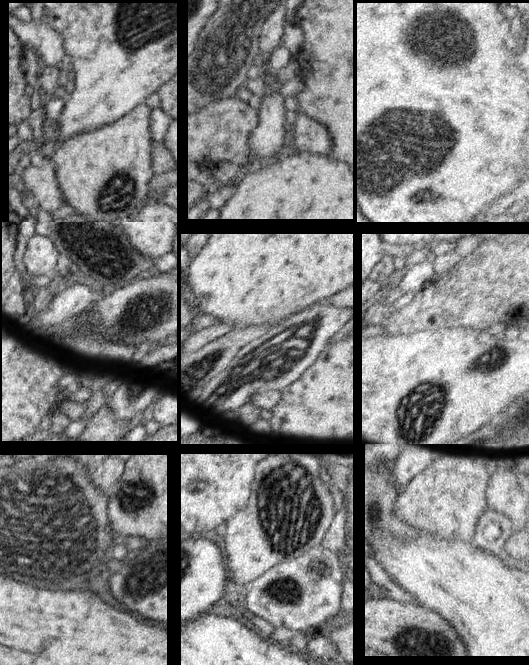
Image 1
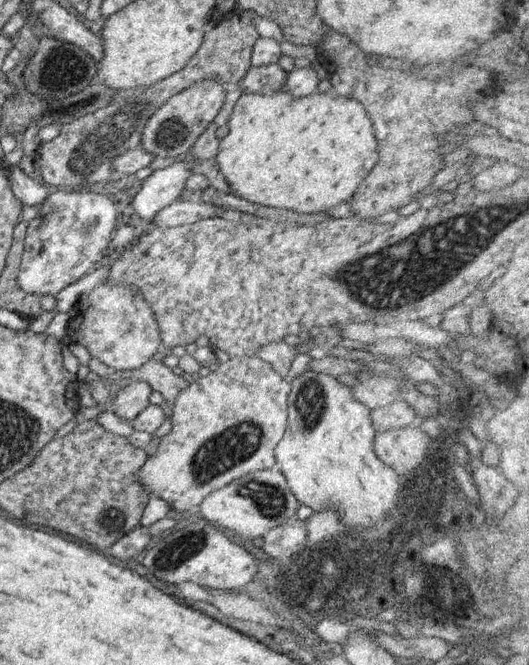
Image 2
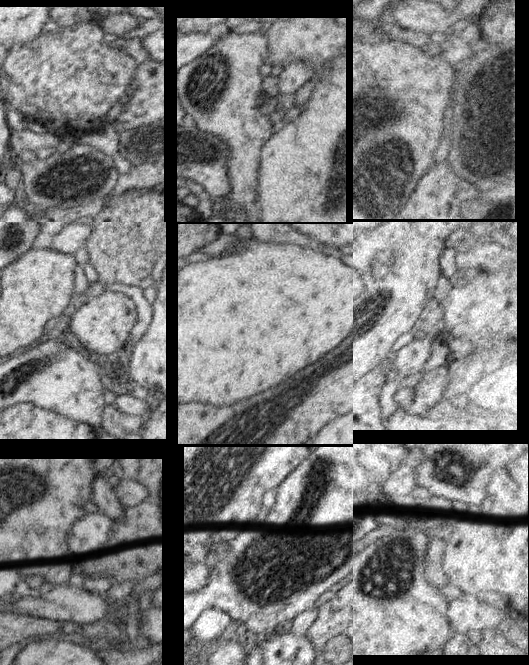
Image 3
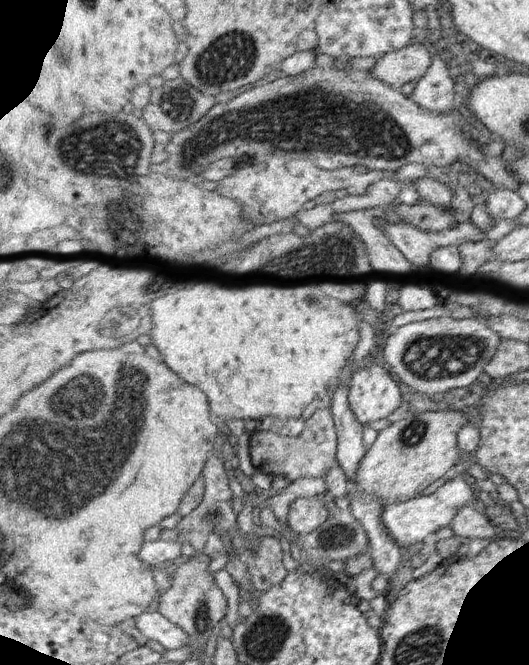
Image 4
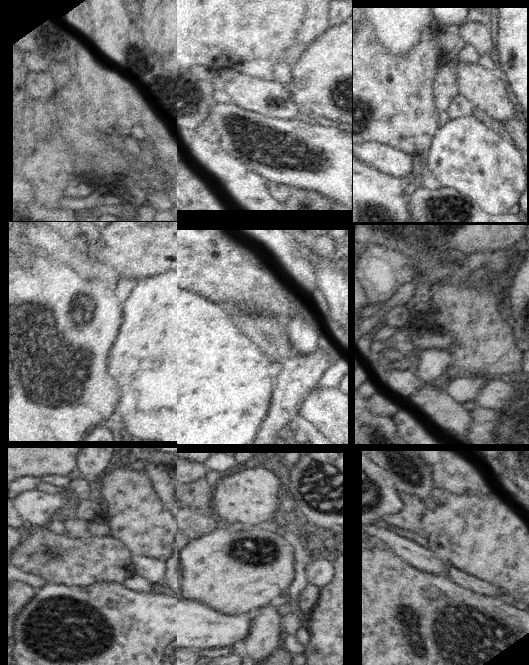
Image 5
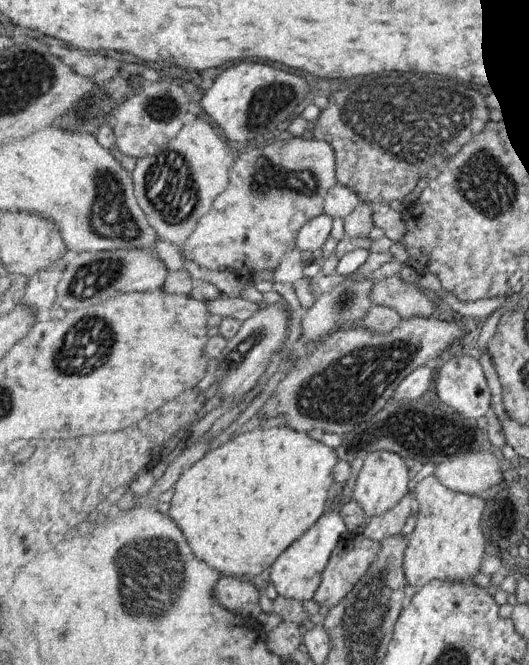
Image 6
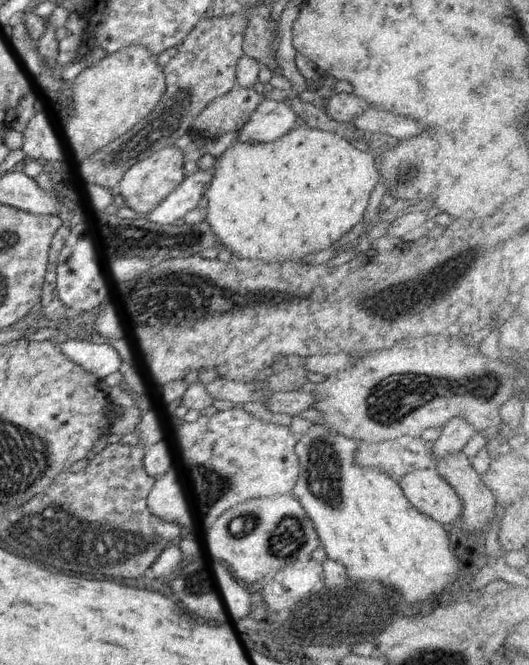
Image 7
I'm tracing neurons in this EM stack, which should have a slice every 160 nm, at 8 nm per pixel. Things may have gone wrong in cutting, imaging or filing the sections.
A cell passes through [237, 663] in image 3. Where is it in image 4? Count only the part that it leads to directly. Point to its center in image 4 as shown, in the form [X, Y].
[396, 68]

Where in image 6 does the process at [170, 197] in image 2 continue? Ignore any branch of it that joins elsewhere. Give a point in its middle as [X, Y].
[296, 572]

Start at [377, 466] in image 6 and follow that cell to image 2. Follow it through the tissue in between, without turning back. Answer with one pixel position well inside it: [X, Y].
[170, 133]

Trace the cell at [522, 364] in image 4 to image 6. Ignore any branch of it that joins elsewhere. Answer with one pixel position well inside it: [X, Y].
[408, 301]

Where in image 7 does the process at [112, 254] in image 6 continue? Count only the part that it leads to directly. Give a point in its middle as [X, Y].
[396, 458]

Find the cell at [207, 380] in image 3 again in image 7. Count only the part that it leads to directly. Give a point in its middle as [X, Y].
[270, 201]

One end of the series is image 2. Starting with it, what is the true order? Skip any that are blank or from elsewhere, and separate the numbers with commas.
2, 7, 6, 1, 5, 4, 3

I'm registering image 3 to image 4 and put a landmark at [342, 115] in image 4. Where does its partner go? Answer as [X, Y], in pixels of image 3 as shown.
[265, 565]

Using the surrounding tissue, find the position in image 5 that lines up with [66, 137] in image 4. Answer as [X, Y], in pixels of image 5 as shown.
[157, 85]

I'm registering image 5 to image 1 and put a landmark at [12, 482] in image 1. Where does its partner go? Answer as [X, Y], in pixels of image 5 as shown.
[526, 474]

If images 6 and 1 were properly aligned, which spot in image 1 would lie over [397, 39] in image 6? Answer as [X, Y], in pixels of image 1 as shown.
[37, 616]

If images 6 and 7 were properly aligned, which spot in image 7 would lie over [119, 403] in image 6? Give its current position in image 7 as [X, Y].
[388, 334]

